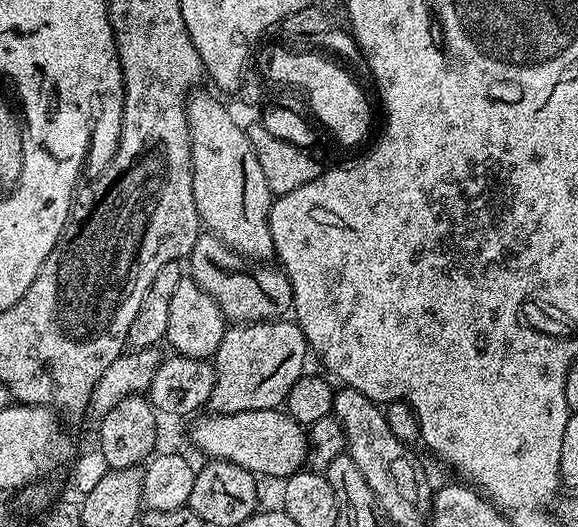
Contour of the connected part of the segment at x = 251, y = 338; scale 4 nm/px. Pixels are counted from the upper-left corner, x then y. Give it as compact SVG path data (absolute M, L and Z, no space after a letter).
M288 318L257 320L255 324L233 323L225 327L224 337L214 357L216 377L207 407L213 413L238 414L242 410L280 408L290 394L290 386L305 375L304 359L310 349L300 325Z

